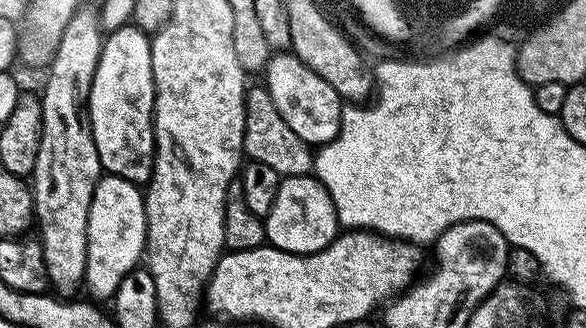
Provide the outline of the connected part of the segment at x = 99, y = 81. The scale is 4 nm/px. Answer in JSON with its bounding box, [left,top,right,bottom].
[90,24,154,184]

